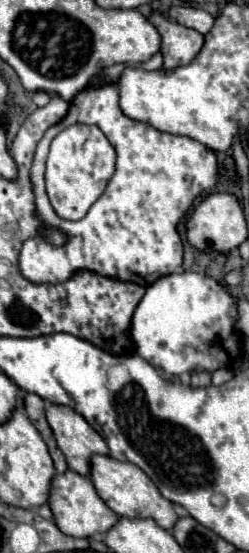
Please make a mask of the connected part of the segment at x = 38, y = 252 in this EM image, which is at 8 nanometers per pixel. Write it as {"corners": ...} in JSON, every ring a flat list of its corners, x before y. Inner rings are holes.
{"corners":[[115,85,85,87,71,101,71,107,69,107,65,119,61,123,53,125,51,129,47,129,43,139,37,143,35,157,31,163,31,183,33,183,35,211,37,211,39,221,45,223,47,227,61,231,66,235,67,242,62,247,56,247,47,243,43,234,40,233,23,243,19,267,21,267,21,273,29,281,33,281,33,283,63,283,75,271,87,269,87,271,95,271,95,273,111,277,111,279,133,281,137,285,149,287,153,281,157,281,157,277,163,277,163,275,169,275,169,273,175,273,181,269,183,245,181,245,181,237,175,231,175,227,177,227,179,219,187,213,187,209,191,207,193,199,197,195,201,195,203,191,209,191,215,187,215,183,217,183,217,159,215,159,215,153,211,149,207,149,205,145,201,145,199,141,195,141,191,137,161,133,147,123,125,117,119,109,119,93,117,93],[75,123,97,125,105,133,105,137,109,139,113,149,117,151,117,165,115,165,113,177,107,183,107,189,93,203,89,213,81,221,65,221,65,219,57,217,57,213,53,213,53,207,49,205,49,197,45,193,45,157,49,153,49,145,51,145,53,137]]}

